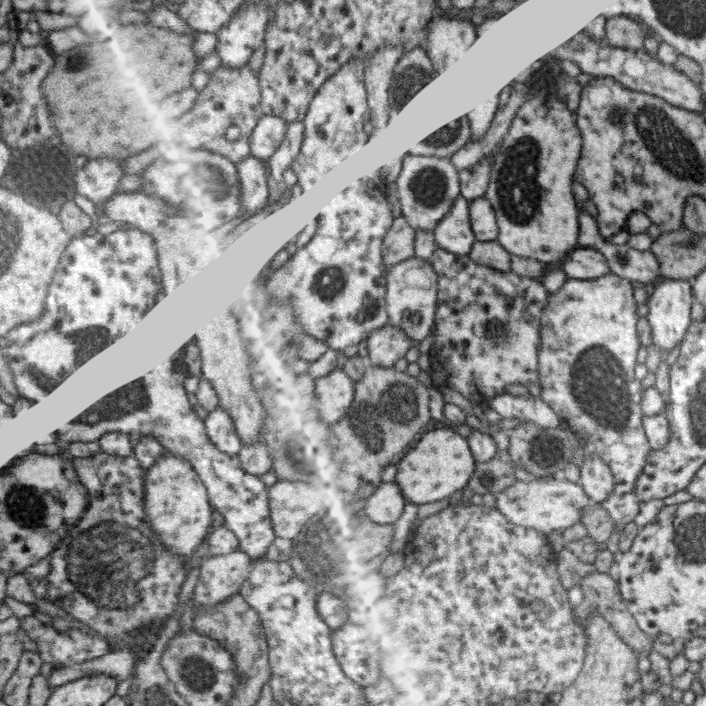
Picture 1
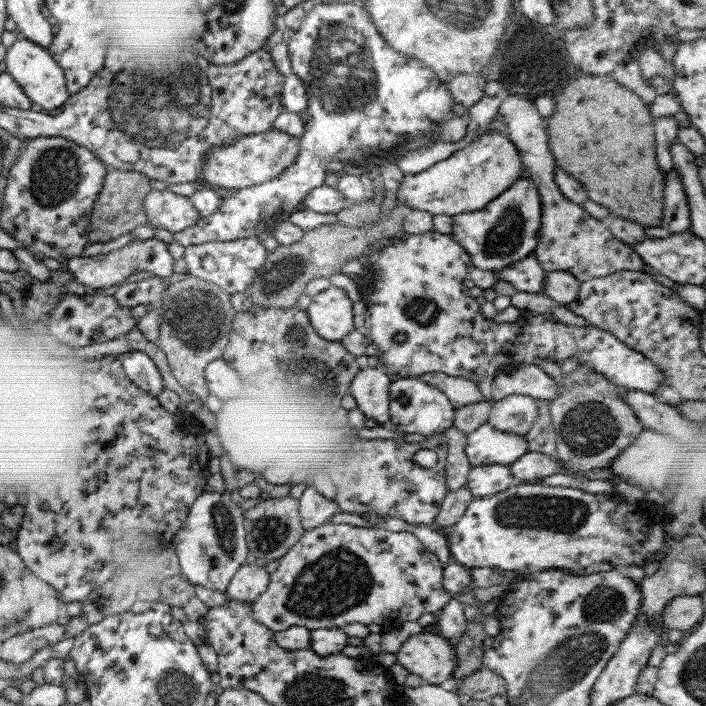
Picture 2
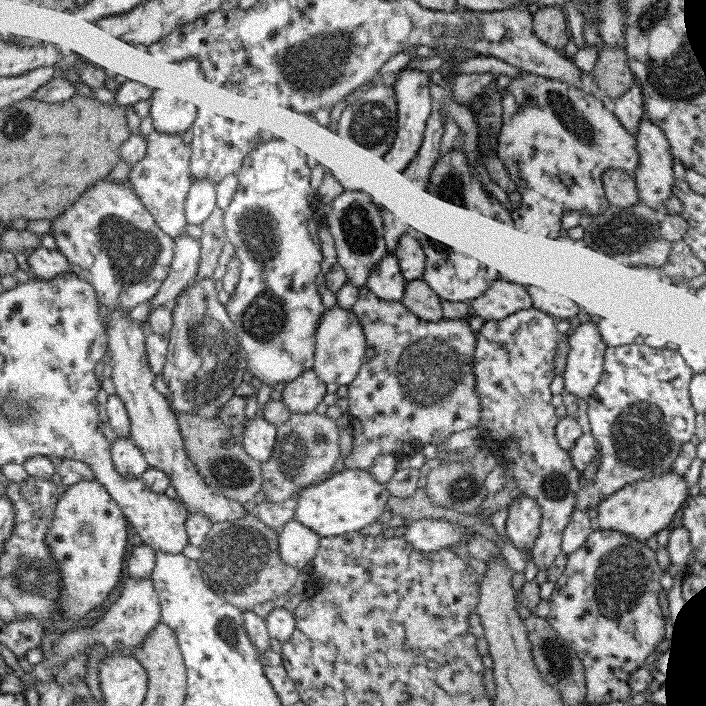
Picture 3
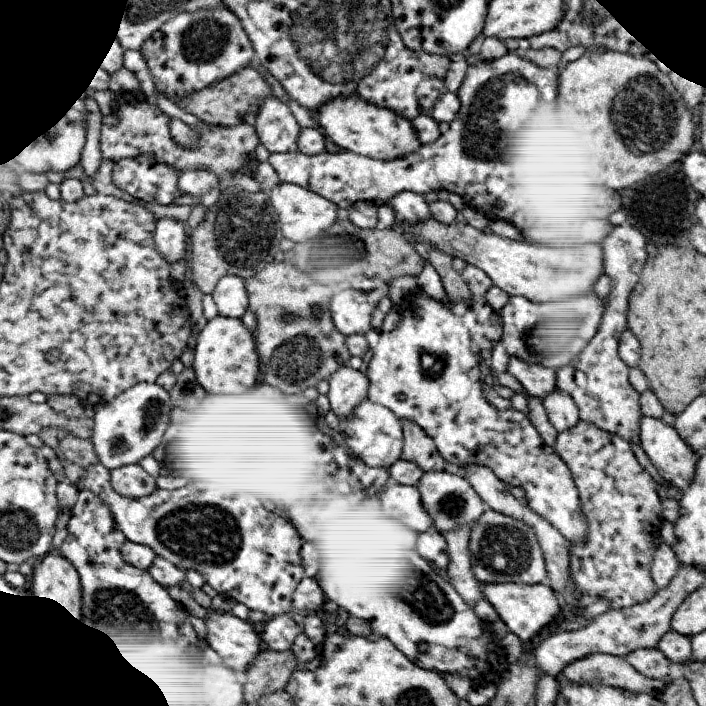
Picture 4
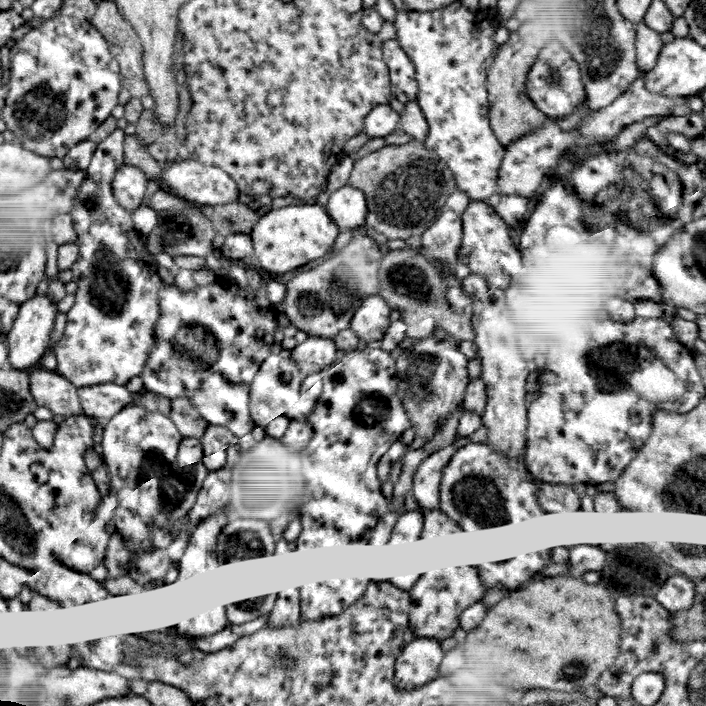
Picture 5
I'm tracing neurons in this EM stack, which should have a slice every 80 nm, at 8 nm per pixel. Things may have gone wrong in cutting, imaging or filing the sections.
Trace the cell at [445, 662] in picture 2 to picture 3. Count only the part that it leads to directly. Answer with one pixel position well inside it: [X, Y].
[584, 366]

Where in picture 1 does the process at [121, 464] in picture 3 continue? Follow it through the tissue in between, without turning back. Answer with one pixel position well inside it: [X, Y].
[220, 425]

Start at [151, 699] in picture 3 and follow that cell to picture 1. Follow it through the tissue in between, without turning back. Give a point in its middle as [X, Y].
[236, 624]

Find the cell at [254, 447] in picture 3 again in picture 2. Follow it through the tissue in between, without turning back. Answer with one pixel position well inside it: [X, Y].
[331, 312]

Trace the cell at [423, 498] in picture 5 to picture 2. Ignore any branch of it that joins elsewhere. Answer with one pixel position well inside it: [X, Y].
[525, 275]

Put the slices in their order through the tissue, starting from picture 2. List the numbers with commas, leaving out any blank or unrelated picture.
2, 4, 1, 5, 3

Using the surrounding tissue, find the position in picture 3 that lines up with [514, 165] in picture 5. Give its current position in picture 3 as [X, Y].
[145, 599]

